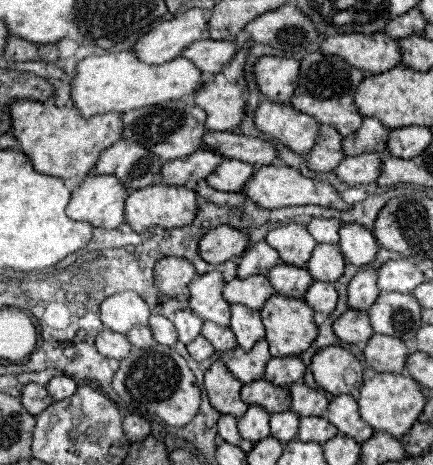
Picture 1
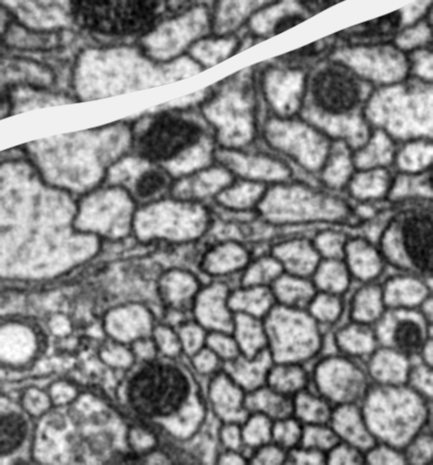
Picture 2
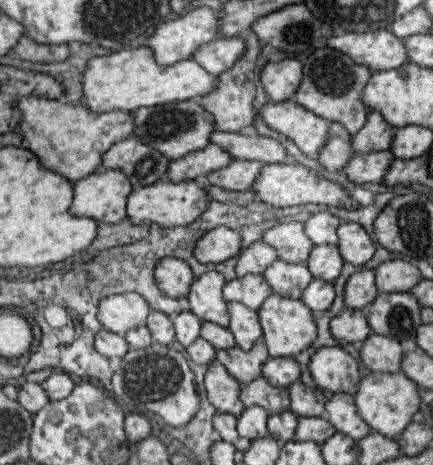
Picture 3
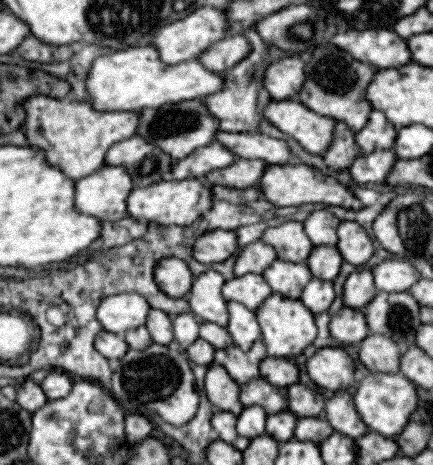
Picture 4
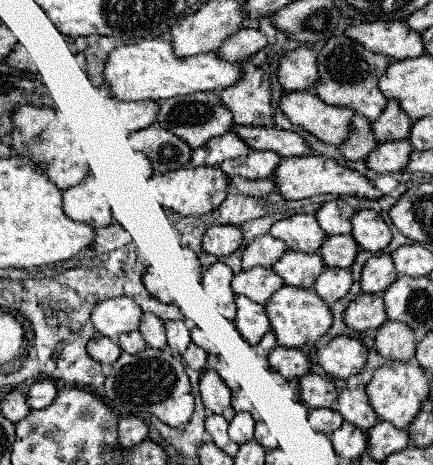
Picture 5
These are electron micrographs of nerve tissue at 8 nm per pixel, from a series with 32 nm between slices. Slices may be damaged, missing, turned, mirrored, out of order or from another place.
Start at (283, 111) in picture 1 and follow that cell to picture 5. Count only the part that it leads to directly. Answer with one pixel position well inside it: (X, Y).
(330, 124)

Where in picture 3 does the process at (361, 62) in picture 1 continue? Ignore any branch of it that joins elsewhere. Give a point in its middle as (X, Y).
(381, 51)

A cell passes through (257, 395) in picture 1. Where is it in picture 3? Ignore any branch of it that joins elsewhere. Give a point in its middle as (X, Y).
(273, 400)

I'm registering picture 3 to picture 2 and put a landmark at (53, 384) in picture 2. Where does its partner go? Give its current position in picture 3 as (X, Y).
(51, 378)

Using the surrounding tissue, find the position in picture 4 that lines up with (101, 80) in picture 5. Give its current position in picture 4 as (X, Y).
(88, 89)

